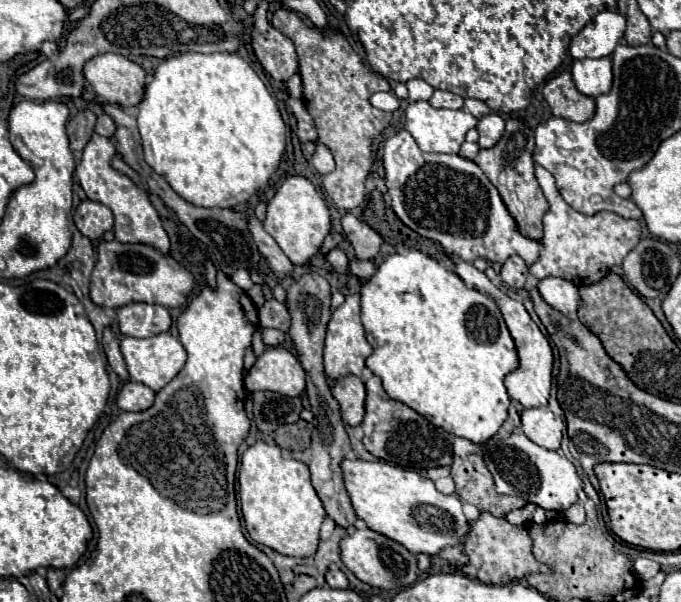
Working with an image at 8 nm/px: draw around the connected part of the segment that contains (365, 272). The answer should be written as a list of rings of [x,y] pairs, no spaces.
[[[350,260],[350,272],[360,280],[368,280],[376,272],[376,266],[370,260]]]

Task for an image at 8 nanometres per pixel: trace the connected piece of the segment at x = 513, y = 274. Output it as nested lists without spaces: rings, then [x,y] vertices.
[[[512,256],[502,264],[502,282],[512,288],[524,288],[528,278],[528,266],[520,256]]]

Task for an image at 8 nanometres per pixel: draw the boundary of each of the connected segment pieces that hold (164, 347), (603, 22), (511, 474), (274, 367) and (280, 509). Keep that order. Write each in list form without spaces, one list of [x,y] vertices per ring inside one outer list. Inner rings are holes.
[[[162,332],[162,334],[156,334],[152,338],[130,338],[130,336],[126,336],[120,342],[120,350],[122,350],[124,362],[126,362],[130,380],[142,382],[148,388],[152,388],[154,392],[162,390],[184,368],[184,362],[186,362],[184,346],[170,332]]]
[[[618,12],[596,14],[572,40],[570,54],[574,58],[604,58],[610,56],[624,36],[626,18]]]
[[[512,432],[500,440],[488,440],[482,444],[482,458],[494,476],[496,492],[504,496],[518,496],[526,502],[542,506],[544,510],[562,512],[570,508],[578,500],[578,490],[582,488],[582,480],[570,460],[560,456],[558,452],[546,450],[532,440],[528,440],[522,432]]]
[[[268,346],[244,378],[250,392],[272,390],[284,396],[300,396],[306,388],[304,368],[298,358],[282,346]]]
[[[258,440],[242,456],[238,484],[244,526],[254,542],[296,558],[312,556],[316,552],[326,510],[310,484],[306,464],[296,458],[284,458],[280,446]]]

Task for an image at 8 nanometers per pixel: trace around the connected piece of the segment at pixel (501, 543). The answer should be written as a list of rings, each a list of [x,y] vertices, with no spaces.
[[[482,512],[480,518],[470,526],[472,530],[468,532],[464,542],[464,550],[470,558],[470,564],[460,568],[464,574],[488,584],[508,584],[512,580],[526,578],[534,572],[550,572],[546,564],[538,562],[532,556],[532,540],[524,526],[512,526],[506,518],[496,518],[488,512]]]

